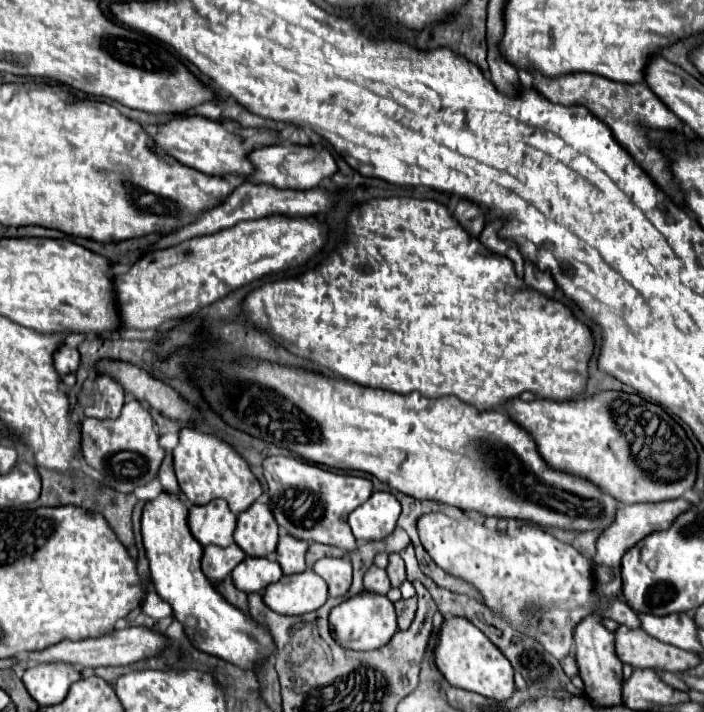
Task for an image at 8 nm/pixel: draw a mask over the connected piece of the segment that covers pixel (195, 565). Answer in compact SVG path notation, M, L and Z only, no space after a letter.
M160 492L158 498L146 502L144 506L142 542L150 560L150 578L158 596L172 606L176 620L184 626L186 636L198 650L242 668L274 656L276 648L268 630L228 604L204 576L200 568L204 546L190 534L186 516L188 504L170 492Z

